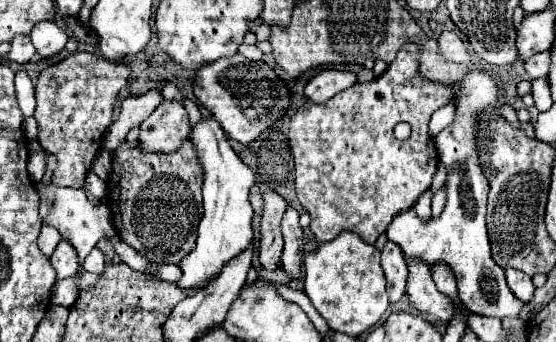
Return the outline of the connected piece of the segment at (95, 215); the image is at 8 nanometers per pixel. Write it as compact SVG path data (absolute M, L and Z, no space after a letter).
M37 185L37 189L41 195L41 207L39 207L41 221L53 225L63 235L63 239L69 239L73 243L73 247L79 253L79 263L83 263L83 257L97 245L99 239L111 239L113 235L117 235L109 207L103 203L91 203L87 199L85 189L71 189L57 185L47 185L47 187Z

